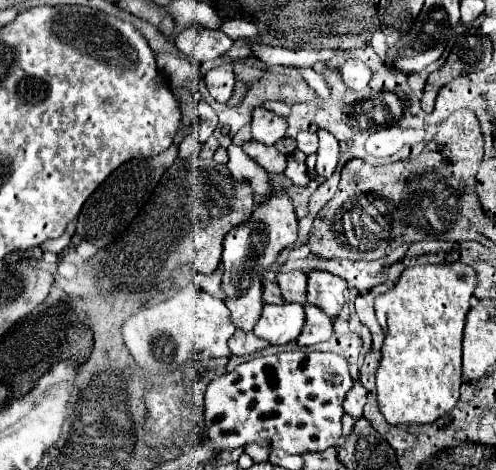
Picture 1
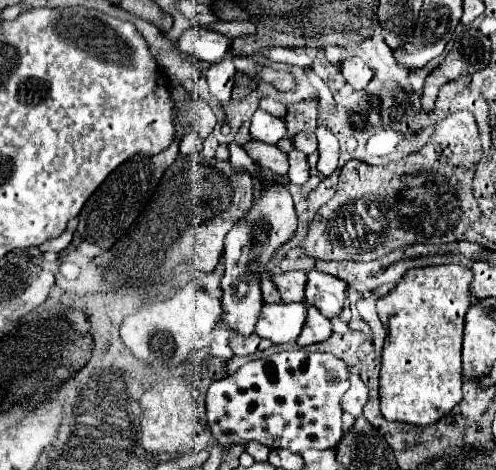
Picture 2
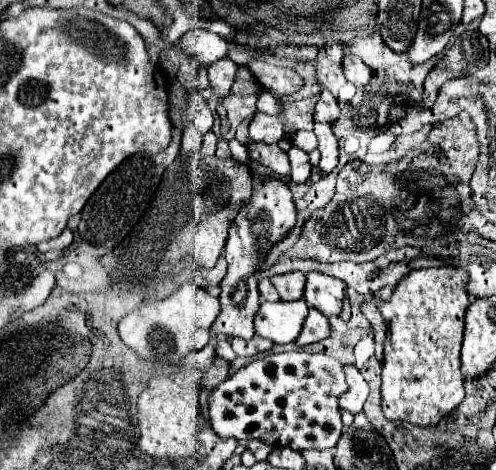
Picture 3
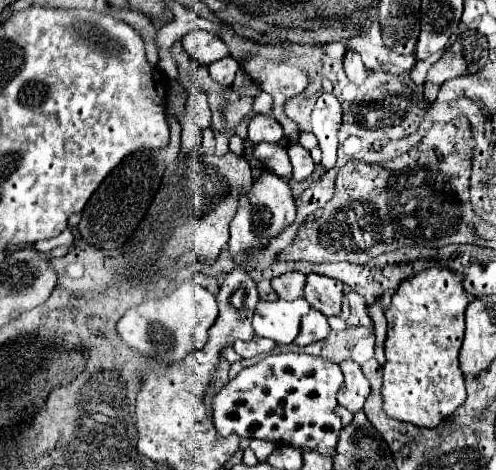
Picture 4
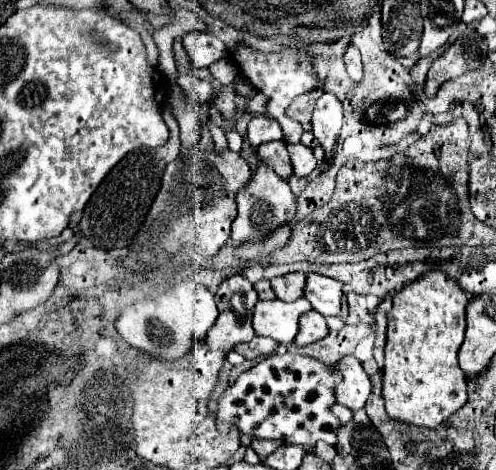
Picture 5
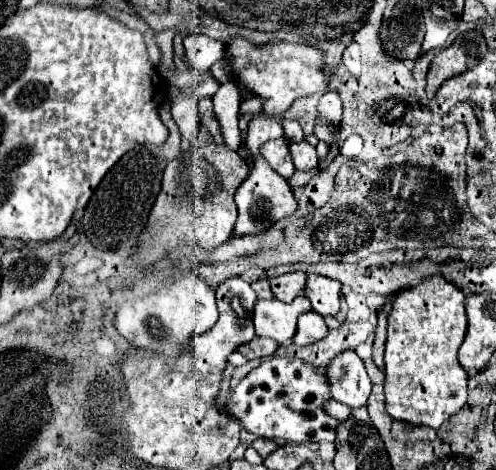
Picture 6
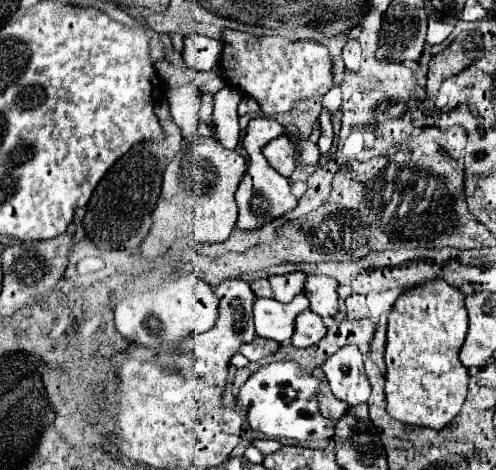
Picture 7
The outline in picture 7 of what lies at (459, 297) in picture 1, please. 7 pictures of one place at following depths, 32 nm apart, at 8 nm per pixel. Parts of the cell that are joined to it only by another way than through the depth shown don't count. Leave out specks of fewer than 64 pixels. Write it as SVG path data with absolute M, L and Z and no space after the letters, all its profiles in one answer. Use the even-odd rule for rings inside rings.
M430 280L414 290L398 296L390 316L388 316L388 340L386 340L386 410L388 414L402 422L414 426L426 426L432 430L446 428L460 412L466 392L468 392L468 368L458 360L458 352L464 344L468 330L468 314L464 304L464 294L444 280Z

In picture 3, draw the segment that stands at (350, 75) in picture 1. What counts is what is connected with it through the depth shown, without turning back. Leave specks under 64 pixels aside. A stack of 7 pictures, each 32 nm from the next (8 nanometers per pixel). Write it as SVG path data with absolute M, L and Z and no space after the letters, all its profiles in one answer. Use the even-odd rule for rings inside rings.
M344 68L344 74L356 86L364 86L370 80L370 68Z

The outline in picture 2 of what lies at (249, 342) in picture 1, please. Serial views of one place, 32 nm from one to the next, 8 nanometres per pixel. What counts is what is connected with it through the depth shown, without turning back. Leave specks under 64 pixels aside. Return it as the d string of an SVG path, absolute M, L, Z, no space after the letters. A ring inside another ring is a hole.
M232 334L232 338L230 338L230 348L234 350L236 356L254 356L254 354L258 354L262 350L268 350L270 346L272 346L270 340L264 340L264 338L256 336L256 334L250 336L250 338Z

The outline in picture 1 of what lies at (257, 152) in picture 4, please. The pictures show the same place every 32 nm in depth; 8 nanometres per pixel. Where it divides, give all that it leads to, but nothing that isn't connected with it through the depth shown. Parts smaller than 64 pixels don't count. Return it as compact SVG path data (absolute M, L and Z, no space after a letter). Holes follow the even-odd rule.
M250 140L246 142L244 146L244 152L256 162L260 164L266 172L272 172L272 174L284 174L286 170L286 164L288 164L288 156L278 152L276 146L266 146L266 144L260 144L256 140Z

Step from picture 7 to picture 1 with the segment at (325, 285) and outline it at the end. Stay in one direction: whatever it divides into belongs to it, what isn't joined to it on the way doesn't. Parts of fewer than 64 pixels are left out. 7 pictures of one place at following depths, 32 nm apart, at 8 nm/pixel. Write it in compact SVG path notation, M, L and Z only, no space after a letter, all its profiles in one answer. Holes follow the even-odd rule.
M312 270L308 274L308 302L318 306L326 316L336 318L346 302L346 280L340 280L338 276L332 276L330 272Z

